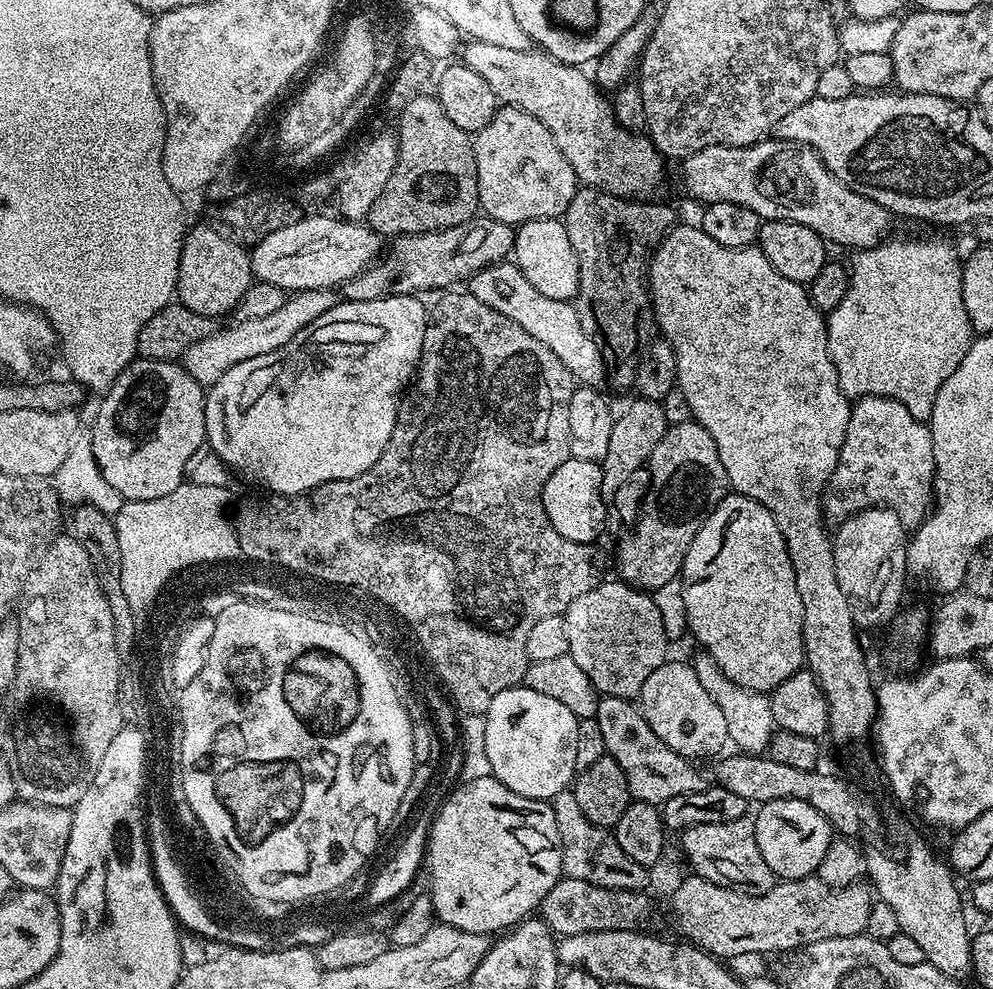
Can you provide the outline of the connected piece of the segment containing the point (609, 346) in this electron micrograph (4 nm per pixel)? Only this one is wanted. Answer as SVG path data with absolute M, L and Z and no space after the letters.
M584 186L576 191L562 217L566 234L570 234L570 246L574 246L574 254L578 258L580 291L574 297L578 322L582 322L582 330L586 330L586 334L590 334L590 338L600 345L600 353L610 373L610 384L612 380L616 388L631 389L635 385L636 359L648 324L650 328L652 311L652 301L646 291L646 265L650 259L650 250L655 249L664 235L678 223L674 209L664 204L644 202L640 198L615 196L596 186Z

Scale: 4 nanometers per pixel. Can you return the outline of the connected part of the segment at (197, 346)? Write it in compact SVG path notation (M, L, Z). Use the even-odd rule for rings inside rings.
M285 298L278 310L265 314L262 318L236 320L229 328L213 330L206 338L194 342L184 351L182 367L190 379L201 386L211 386L226 374L238 362L250 362L250 358L262 358L262 354L270 354L270 350L278 350L278 346L286 346L290 338L294 338L298 327L296 321L296 304L292 298Z

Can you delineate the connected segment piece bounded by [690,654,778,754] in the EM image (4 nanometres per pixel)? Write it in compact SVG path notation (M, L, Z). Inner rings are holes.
M706 654L691 657L690 663L694 674L698 674L698 682L702 682L702 687L706 689L706 694L714 698L718 710L722 710L722 718L726 718L726 730L731 747L744 754L764 754L769 751L769 744L777 725L774 715L771 713L771 702L769 697L763 692L755 692L749 688L738 686Z

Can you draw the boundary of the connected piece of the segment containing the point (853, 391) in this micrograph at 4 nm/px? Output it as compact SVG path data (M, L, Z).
M892 240L875 244L873 248L862 248L855 253L856 256L850 263L850 279L848 289L838 302L838 306L833 312L827 313L828 321L828 353L836 367L840 391L845 397L859 398L861 396L889 396L892 400L902 402L919 420L927 421L932 414L932 403L936 400L938 390L942 390L942 382L958 370L962 358L966 358L966 350L971 346L974 333L968 315L966 306L962 302L962 260L948 244L939 244L936 240L928 240L925 244L919 244L916 240Z

